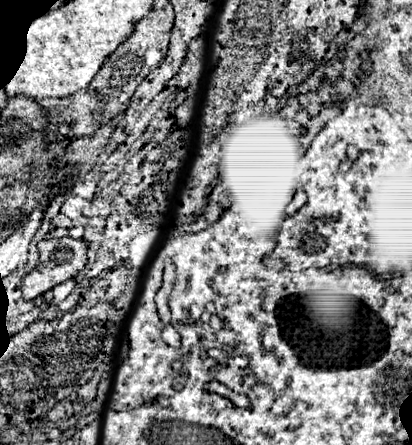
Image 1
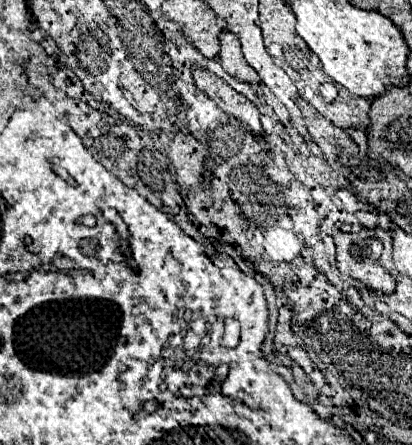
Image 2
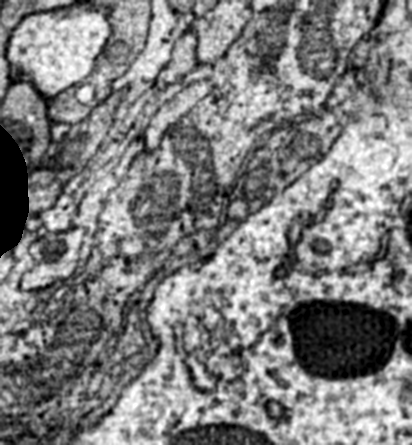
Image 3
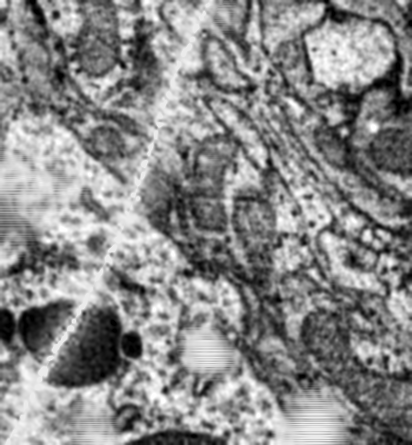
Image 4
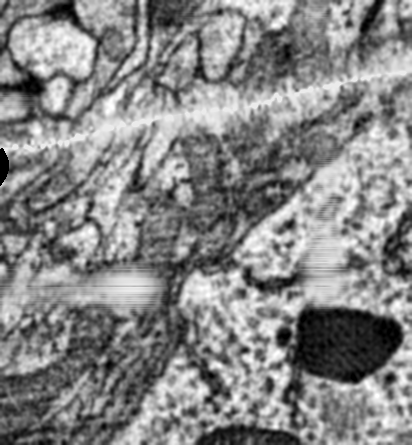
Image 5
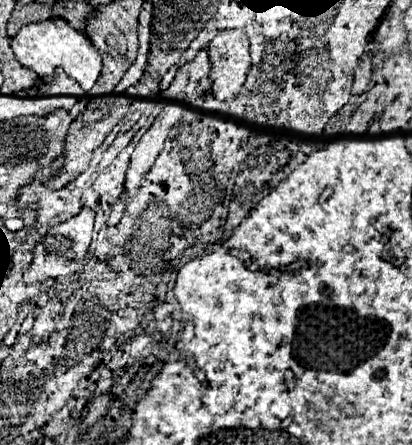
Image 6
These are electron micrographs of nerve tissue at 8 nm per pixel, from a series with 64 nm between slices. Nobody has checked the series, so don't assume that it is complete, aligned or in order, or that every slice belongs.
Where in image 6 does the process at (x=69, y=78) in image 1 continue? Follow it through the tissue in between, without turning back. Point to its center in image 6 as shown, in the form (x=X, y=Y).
(x=42, y=47)

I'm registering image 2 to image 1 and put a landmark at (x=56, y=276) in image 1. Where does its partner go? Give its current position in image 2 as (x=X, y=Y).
(x=366, y=273)

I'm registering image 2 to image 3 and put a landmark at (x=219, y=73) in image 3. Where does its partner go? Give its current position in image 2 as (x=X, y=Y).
(x=192, y=73)

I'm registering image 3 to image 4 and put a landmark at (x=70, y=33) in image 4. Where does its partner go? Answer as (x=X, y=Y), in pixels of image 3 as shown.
(x=344, y=39)

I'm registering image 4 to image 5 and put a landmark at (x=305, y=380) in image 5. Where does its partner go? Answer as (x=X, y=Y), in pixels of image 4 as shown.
(x=110, y=387)

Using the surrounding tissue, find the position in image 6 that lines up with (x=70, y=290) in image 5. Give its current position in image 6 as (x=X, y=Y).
(x=64, y=282)

